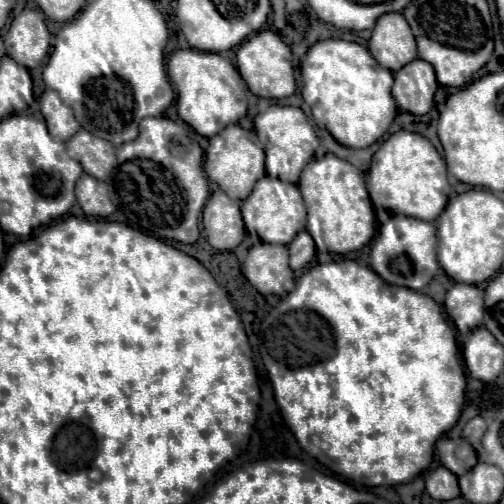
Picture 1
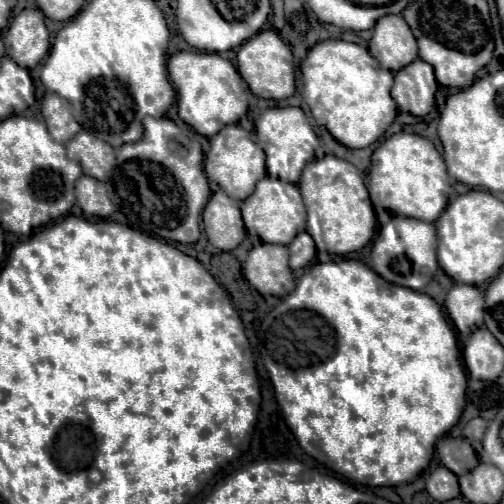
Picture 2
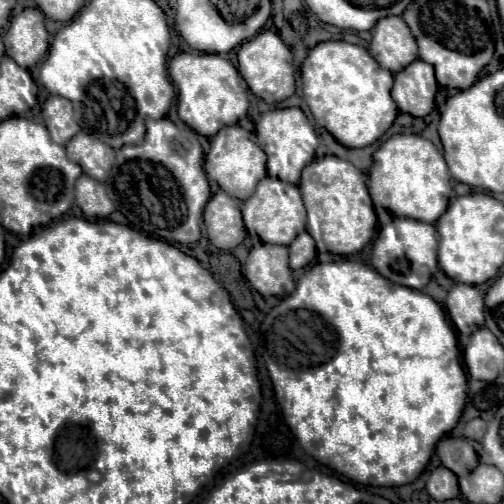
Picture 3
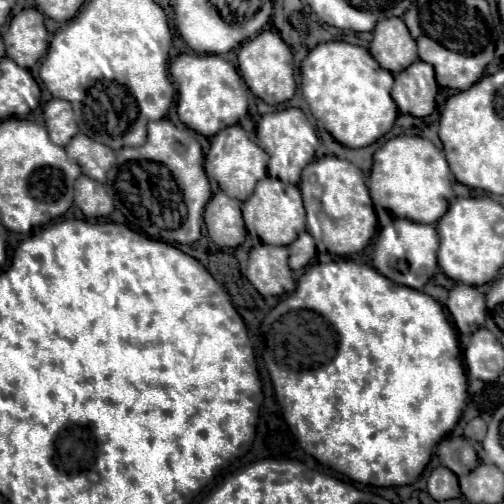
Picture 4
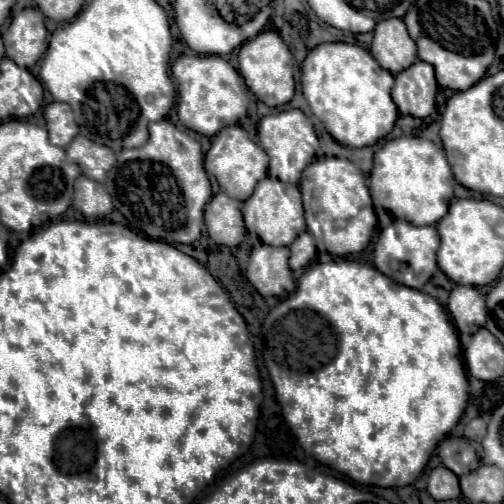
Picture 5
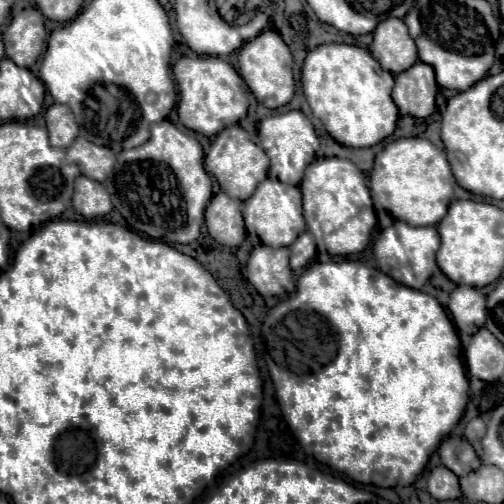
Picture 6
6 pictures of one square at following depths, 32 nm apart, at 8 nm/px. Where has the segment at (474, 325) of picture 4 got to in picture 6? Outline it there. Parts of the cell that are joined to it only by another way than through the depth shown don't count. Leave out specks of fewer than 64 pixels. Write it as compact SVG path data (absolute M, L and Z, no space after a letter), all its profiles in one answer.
M458 286L450 294L448 310L460 332L474 334L486 322L486 296L472 286Z

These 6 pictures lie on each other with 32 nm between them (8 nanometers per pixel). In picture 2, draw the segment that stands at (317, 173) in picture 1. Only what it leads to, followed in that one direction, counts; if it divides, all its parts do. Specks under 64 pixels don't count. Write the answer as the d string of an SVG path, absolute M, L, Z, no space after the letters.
M326 154L324 158L312 160L304 168L298 186L304 204L308 204L306 229L315 241L319 262L320 252L347 255L348 252L362 250L370 242L376 228L376 216L356 166L336 158L334 154Z

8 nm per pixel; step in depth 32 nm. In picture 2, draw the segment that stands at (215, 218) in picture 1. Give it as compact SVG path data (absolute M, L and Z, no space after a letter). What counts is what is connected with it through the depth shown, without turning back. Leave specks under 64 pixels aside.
M222 190L214 192L204 208L204 230L208 242L218 250L234 250L246 234L238 202Z

